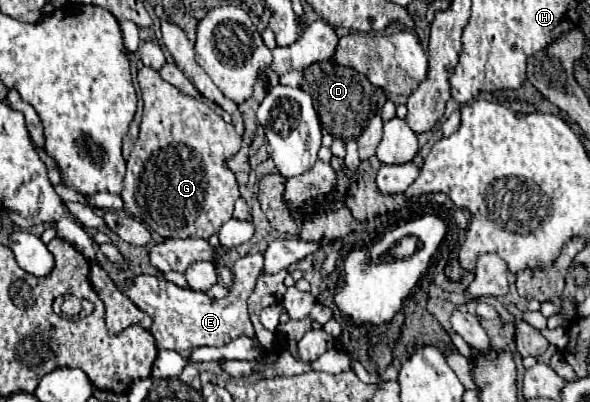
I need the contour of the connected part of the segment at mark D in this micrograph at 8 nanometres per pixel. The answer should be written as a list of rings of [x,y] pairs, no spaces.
[[[334,60],[332,62],[318,62],[312,64],[308,68],[302,70],[304,72],[304,82],[302,82],[302,90],[308,92],[314,98],[314,106],[316,112],[320,116],[322,128],[326,132],[330,132],[334,138],[342,138],[342,140],[354,140],[362,134],[364,122],[368,124],[370,114],[374,112],[372,108],[372,100],[364,94],[364,86],[360,82],[360,76],[344,66],[338,66]]]

